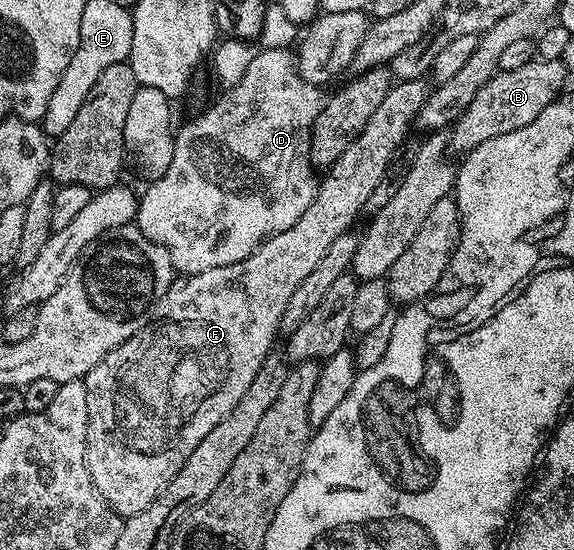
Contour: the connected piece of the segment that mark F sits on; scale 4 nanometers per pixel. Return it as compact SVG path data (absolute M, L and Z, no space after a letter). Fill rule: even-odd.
M416 78L407 82L395 81L391 85L384 100L377 106L376 113L369 118L368 124L364 124L364 132L360 132L360 136L356 136L356 140L352 140L352 144L348 144L348 148L344 148L342 155L328 167L327 174L330 175L321 179L318 194L312 200L308 212L304 212L304 216L300 216L300 220L296 220L296 224L292 224L292 228L279 234L273 234L271 238L261 242L247 258L236 264L208 268L208 272L199 274L175 277L174 283L162 297L161 310L157 317L150 321L143 330L136 332L136 336L124 340L124 344L120 344L112 352L108 352L108 356L104 356L104 360L100 360L100 364L96 364L96 368L92 368L92 372L86 374L84 381L88 392L88 440L86 441L88 472L92 476L94 487L102 494L102 499L117 514L122 515L123 519L136 516L136 512L144 512L144 508L148 508L148 504L152 504L152 500L156 500L156 496L160 496L160 492L166 487L168 480L172 480L172 476L176 476L176 472L180 472L180 468L184 468L184 464L188 460L188 456L192 456L196 444L200 444L200 440L204 440L204 436L208 436L208 432L212 432L212 428L216 428L216 424L220 424L220 420L224 420L224 416L228 416L228 412L232 412L232 408L236 408L236 400L240 400L240 396L244 396L248 384L252 384L256 372L260 372L264 360L275 349L274 337L279 337L282 317L288 308L288 300L292 300L292 292L296 292L296 288L300 288L300 284L304 284L308 272L312 272L312 268L316 268L316 264L323 258L324 252L328 252L332 240L336 240L336 236L347 233L353 227L350 225L357 220L358 213L360 215L363 213L368 196L372 196L376 184L380 184L380 180L384 180L390 163L395 161L397 154L394 153L401 148L410 126L412 130L420 108L424 108L424 100L430 94L431 87L425 86L425 84L423 79Z

